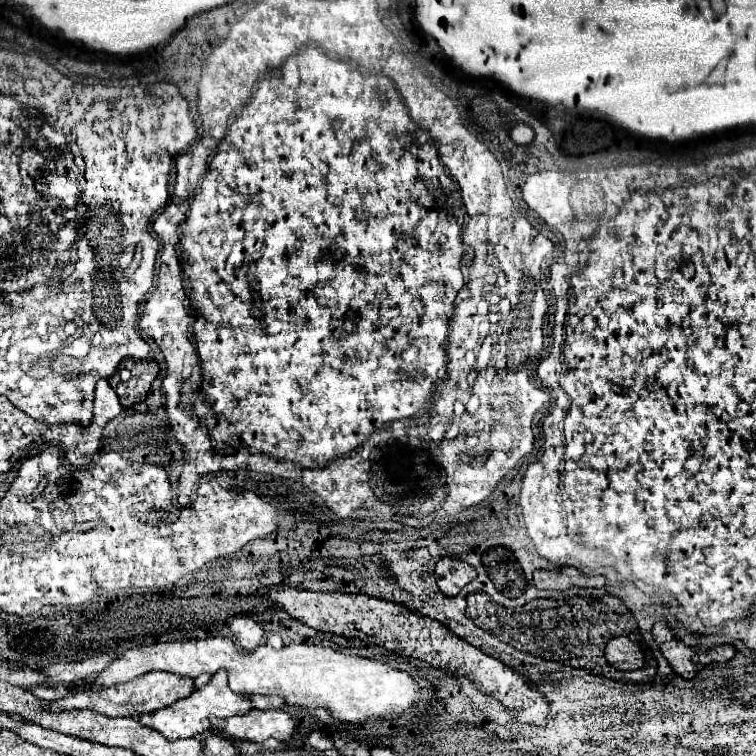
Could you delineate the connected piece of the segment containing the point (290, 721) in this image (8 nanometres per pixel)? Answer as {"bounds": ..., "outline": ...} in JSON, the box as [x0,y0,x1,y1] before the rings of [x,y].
{"bounds":[211,709,297,743],"outline":[[[251,709],[245,715],[229,717],[229,719],[213,717],[211,725],[241,741],[247,739],[255,743],[261,743],[267,737],[273,737],[277,741],[287,741],[297,729],[297,721],[293,719],[293,715],[289,715],[283,709],[271,709],[271,711]]]}

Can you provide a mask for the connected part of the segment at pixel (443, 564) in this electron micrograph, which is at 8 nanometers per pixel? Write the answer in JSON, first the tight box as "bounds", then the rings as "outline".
{"bounds":[435,557,477,597],"outline":[[[443,557],[437,561],[435,565],[435,579],[439,589],[447,595],[453,597],[457,595],[467,583],[471,583],[477,577],[475,569],[461,561],[461,559],[451,559],[451,557]]]}

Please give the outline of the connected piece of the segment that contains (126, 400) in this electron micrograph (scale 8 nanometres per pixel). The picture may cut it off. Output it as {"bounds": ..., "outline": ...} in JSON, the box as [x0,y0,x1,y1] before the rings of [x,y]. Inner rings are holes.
{"bounds":[107,359,159,409],"outline":[[[127,359],[127,365],[117,373],[119,377],[111,375],[107,381],[119,395],[123,409],[131,409],[147,397],[157,373],[159,365],[151,359]]]}

